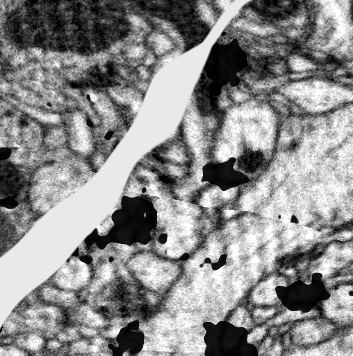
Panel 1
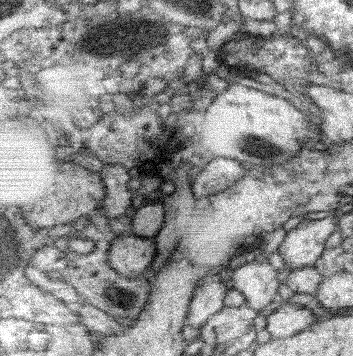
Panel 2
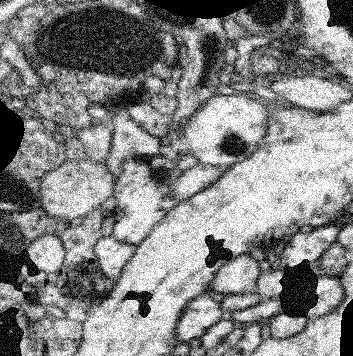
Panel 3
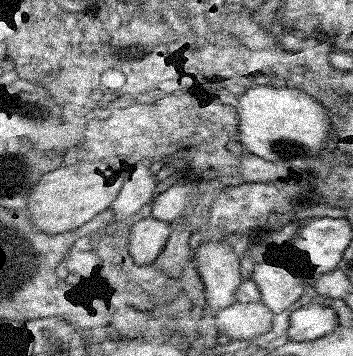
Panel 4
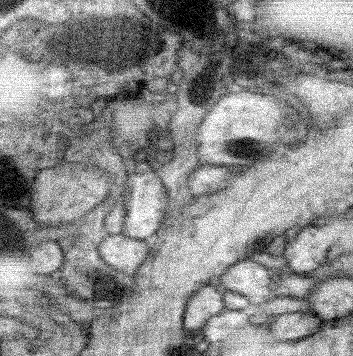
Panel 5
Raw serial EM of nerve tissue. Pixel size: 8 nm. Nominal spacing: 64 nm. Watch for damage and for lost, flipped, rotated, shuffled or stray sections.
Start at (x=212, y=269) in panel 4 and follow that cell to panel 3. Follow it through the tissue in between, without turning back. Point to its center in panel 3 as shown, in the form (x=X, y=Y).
(x=204, y=313)

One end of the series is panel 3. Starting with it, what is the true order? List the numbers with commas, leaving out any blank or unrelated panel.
3, 1, 5, 2, 4

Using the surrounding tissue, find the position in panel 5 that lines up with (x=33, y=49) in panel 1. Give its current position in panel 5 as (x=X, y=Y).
(x=68, y=69)

